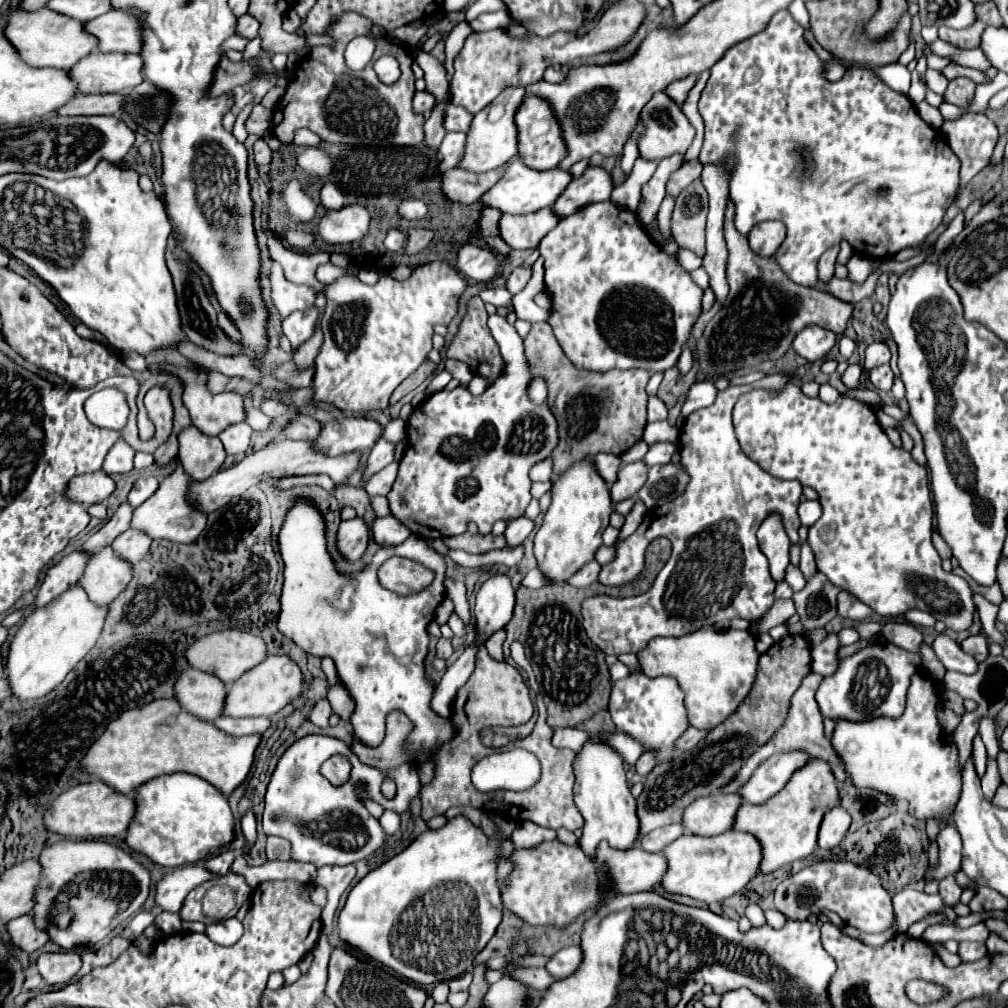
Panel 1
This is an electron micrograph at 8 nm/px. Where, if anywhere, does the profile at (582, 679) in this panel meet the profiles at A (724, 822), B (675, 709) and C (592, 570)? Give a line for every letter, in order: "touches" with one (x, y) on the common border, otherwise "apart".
A: apart
B: touches (609, 695)
C: touches (580, 587)

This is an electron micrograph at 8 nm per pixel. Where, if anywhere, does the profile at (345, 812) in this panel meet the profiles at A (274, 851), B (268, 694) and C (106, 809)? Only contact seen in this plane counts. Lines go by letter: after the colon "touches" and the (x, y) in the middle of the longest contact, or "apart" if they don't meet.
A: touches (285, 839)
B: apart
C: apart

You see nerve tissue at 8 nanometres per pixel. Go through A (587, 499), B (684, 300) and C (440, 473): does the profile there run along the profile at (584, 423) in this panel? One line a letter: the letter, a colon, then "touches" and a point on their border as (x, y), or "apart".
A: touches (570, 466)
B: touches (589, 369)
C: touches (556, 427)

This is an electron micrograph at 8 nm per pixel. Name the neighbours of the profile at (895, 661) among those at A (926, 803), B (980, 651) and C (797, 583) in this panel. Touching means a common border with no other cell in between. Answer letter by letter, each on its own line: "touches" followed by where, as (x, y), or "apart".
A: touches (884, 714)
B: apart
C: apart

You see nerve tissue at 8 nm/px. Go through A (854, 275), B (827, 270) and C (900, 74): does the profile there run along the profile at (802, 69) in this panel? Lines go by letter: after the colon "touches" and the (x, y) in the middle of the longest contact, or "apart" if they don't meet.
A: touches (864, 256)
B: touches (819, 258)
C: touches (887, 84)

